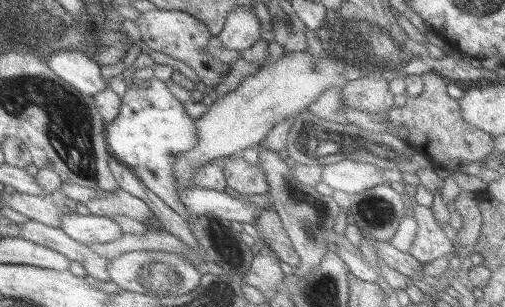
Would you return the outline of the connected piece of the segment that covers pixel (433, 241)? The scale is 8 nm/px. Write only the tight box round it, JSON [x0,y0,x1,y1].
[408,205,454,263]

